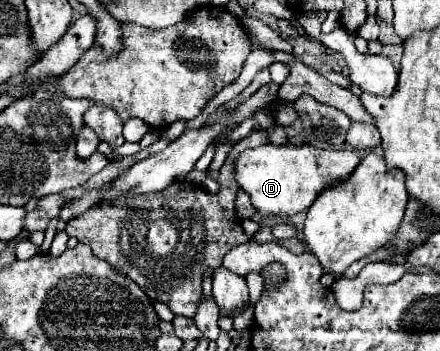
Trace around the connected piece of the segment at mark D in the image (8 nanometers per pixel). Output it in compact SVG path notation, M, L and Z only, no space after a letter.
M267 143L255 149L245 149L233 163L233 175L261 215L289 217L309 209L309 205L325 187L345 179L359 161L359 151L323 151L311 145Z

